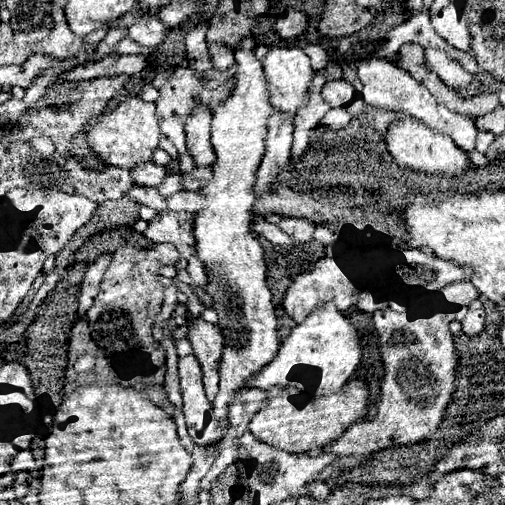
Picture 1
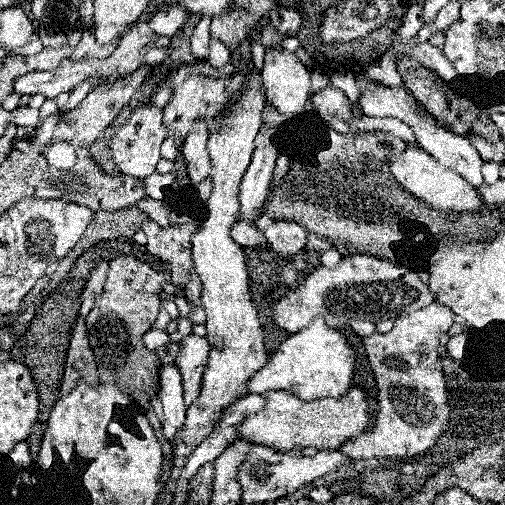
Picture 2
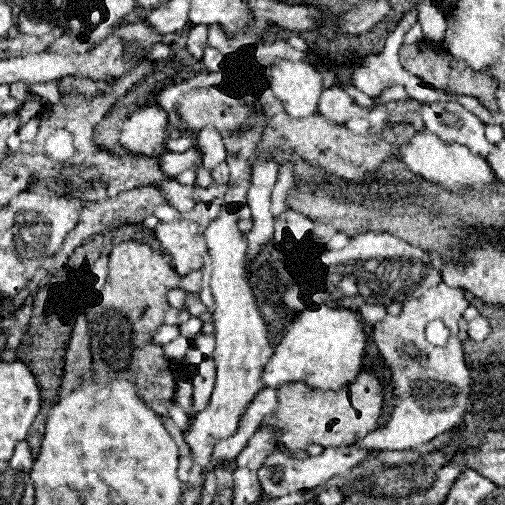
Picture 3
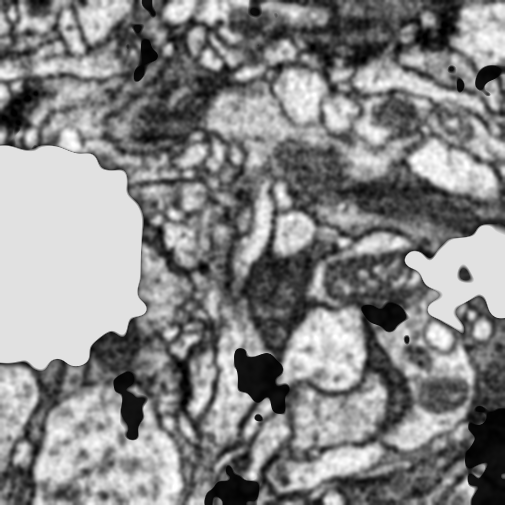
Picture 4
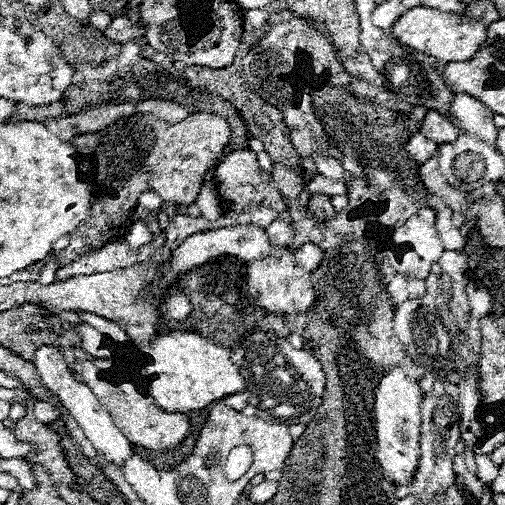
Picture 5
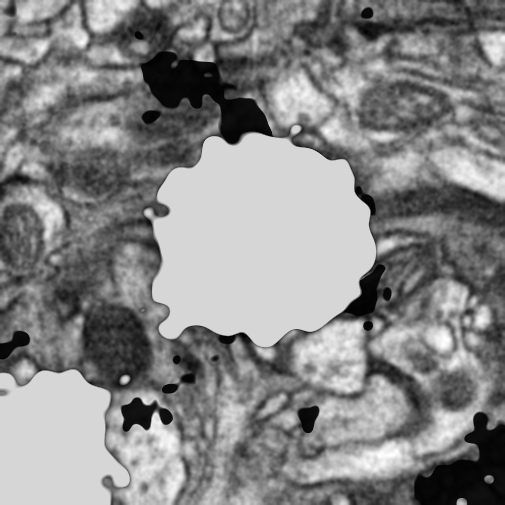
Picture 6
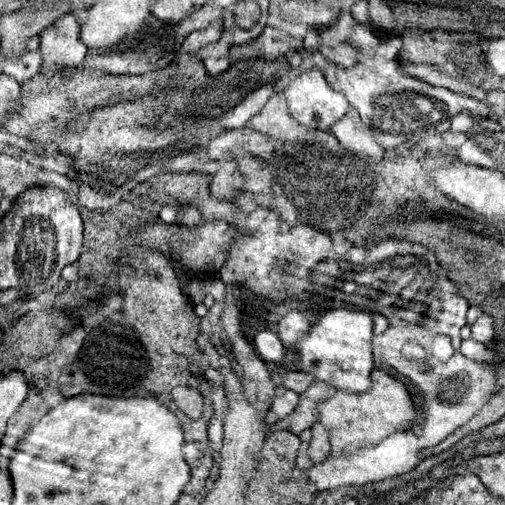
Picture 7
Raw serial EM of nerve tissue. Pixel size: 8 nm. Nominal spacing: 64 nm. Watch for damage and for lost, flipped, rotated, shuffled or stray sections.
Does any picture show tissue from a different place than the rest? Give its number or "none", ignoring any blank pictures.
none

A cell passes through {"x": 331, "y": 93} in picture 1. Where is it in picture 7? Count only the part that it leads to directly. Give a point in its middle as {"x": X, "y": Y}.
{"x": 353, "y": 134}

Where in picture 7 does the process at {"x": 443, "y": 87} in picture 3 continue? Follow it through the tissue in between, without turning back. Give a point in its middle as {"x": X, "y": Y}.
{"x": 463, "y": 55}

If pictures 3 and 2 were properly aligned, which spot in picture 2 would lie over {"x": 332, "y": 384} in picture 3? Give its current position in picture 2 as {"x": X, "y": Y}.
{"x": 329, "y": 394}

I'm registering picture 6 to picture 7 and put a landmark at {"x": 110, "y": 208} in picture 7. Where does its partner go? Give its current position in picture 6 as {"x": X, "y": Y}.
{"x": 98, "y": 205}

